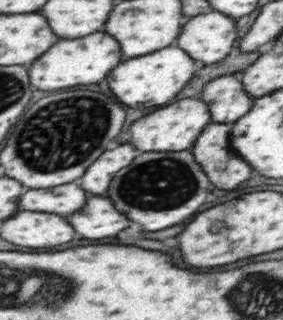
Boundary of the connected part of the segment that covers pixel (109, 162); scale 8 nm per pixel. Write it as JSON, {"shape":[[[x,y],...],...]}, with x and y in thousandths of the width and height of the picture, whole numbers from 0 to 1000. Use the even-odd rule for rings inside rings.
{"shape":[[[463,450],[378,469],[371,488],[357,488],[357,500],[343,500],[343,513],[329,513],[329,525],[314,525],[314,538],[272,569],[322,606],[364,606],[392,588],[392,563],[413,550],[413,538],[470,513],[491,481],[498,475]]]}

